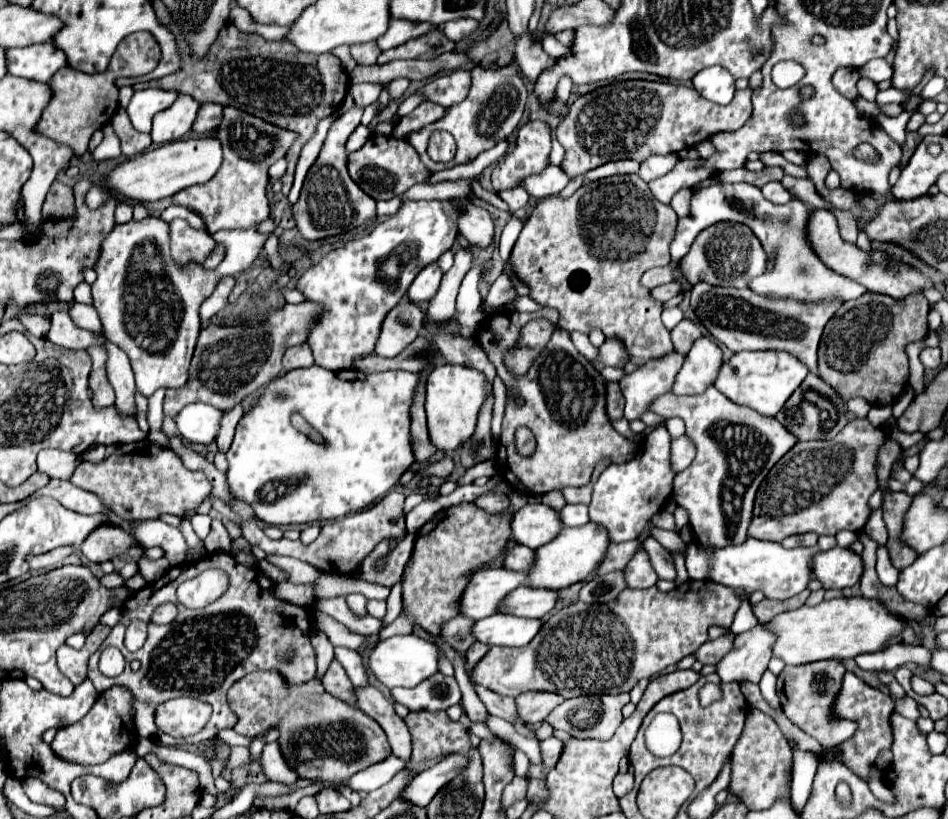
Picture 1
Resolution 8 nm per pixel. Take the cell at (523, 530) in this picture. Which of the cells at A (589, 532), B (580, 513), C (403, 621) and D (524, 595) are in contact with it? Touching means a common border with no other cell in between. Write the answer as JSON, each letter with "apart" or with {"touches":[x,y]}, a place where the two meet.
{"A":{"touches":[550,540]},"B":{"touches":[560,518]},"C":{"touches":[511,517]},"D":"apart"}

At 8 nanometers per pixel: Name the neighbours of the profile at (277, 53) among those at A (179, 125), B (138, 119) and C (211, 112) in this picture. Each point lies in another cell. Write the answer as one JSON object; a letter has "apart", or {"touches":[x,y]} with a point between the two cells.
{"A":{"touches":[190,97]},"B":{"touches":[170,90]},"C":{"touches":[212,102]}}

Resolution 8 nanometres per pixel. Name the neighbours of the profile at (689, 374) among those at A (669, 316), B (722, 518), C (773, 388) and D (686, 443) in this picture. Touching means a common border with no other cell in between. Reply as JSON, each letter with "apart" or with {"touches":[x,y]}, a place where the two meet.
{"A":"apart","B":{"touches":[691,394]},"C":{"touches":[717,373]},"D":"apart"}

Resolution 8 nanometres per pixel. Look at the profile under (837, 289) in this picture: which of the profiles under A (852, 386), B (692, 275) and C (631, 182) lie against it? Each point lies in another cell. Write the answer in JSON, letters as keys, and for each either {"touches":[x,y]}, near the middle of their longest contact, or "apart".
{"A":{"touches":[855,298]},"B":{"touches":[730,221]},"C":{"touches":[672,238]}}

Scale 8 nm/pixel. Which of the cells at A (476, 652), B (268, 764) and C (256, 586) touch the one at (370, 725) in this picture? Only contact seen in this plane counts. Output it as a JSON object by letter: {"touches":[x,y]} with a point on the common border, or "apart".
{"A":"apart","B":{"touches":[285,759]},"C":{"touches":[252,672]}}

